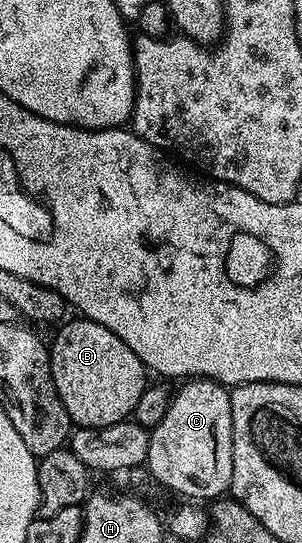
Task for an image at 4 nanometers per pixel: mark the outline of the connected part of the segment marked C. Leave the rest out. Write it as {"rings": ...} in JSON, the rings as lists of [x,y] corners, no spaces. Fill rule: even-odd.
{"rings":[[[187,379],[182,382],[183,385],[178,390],[174,390],[169,407],[165,411],[165,415],[161,419],[161,423],[157,423],[150,430],[151,442],[149,443],[149,451],[147,452],[147,459],[145,462],[145,469],[148,469],[161,484],[167,489],[172,489],[175,493],[180,493],[180,498],[183,499],[203,499],[199,497],[211,497],[210,499],[219,499],[230,490],[231,476],[233,475],[233,415],[231,414],[231,395],[224,386],[220,385],[218,381],[210,379]]]}

